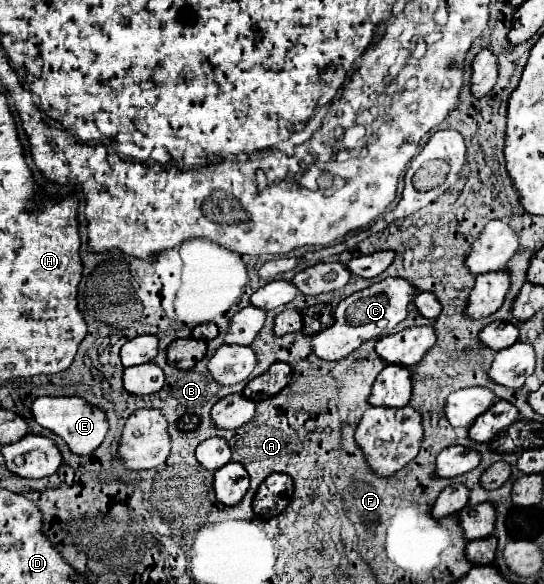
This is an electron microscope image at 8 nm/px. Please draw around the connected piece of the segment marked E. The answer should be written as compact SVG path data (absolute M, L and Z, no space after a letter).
M38 397L32 403L32 415L38 425L60 435L68 443L70 451L78 455L90 455L104 441L110 429L106 413L96 405L90 405L82 397Z

